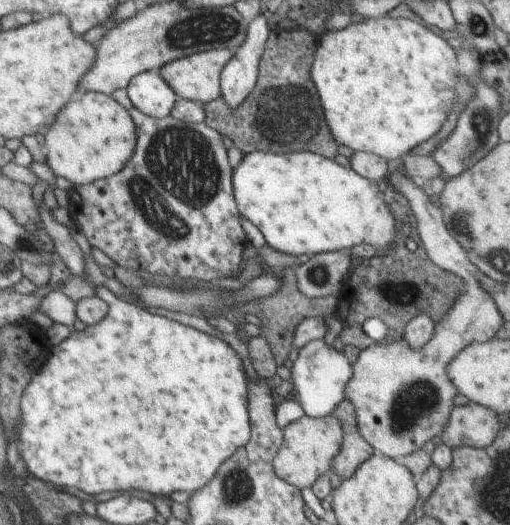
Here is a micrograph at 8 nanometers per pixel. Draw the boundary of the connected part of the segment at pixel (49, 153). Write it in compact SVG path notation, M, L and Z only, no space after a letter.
M93 91L76 94L71 98L71 102L65 108L61 108L55 122L47 128L43 135L46 163L56 177L63 177L73 185L87 185L117 174L131 160L135 144L137 144L137 127L129 111L117 103L111 95Z

